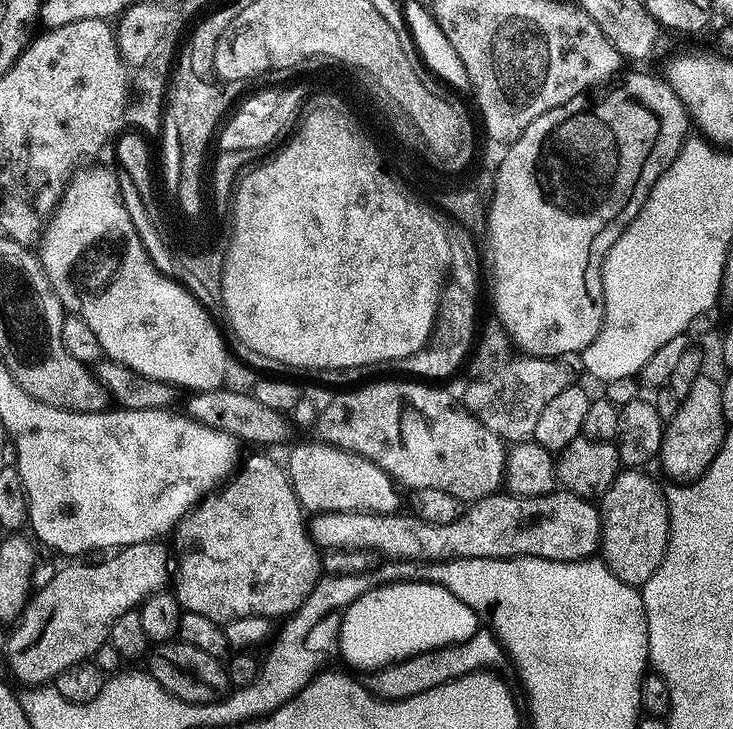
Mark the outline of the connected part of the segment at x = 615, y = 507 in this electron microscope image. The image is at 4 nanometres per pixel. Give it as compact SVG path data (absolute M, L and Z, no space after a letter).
M636 466L617 471L598 497L600 538L598 552L619 580L642 586L660 564L668 545L668 506L665 493Z

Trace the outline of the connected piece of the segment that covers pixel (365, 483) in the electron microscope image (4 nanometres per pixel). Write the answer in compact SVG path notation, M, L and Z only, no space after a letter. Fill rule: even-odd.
M320 440L300 444L288 456L286 471L296 499L307 511L396 512L397 487L372 461ZM396 489L396 490L395 490Z

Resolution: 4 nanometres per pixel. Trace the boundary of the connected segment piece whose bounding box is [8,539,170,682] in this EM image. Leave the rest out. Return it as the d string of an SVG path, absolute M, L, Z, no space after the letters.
M159 539L147 540L141 544L131 544L125 548L113 551L112 556L109 560L100 560L97 564L76 564L80 562L68 562L65 568L60 568L44 585L37 587L35 589L34 595L29 599L28 604L24 607L24 612L20 615L20 619L15 621L12 633L8 636L8 660L12 663L12 668L21 676L24 680L36 680L32 682L48 682L58 675L62 670L69 668L72 664L78 663L80 660L87 660L89 658L95 657L96 651L104 645L104 643L109 639L112 624L117 620L122 614L133 611L137 606L144 603L144 599L147 596L153 596L155 592L161 591L165 587L164 584L169 583L170 572L168 576L168 552L166 549L160 545L161 541Z

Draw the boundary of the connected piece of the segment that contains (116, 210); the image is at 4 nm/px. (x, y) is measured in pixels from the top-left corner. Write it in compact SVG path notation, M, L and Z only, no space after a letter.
M88 168L85 172L78 173L69 182L68 189L65 190L64 197L61 198L60 205L57 206L56 213L52 216L52 221L44 228L44 237L40 240L38 255L40 257L40 265L43 266L46 278L50 282L52 289L55 290L61 305L71 315L82 318L82 322L88 323L90 330L94 330L95 336L98 337L98 342L102 342L102 350L107 359L117 360L122 366L126 366L146 378L160 380L167 385L175 385L174 383L176 383L184 388L192 387L192 390L197 391L223 387L225 383L224 370L228 358L230 359L226 349L225 337L220 337L220 328L208 317L207 310L200 305L203 303L181 281L173 279L171 276L165 276L155 268L155 264L144 249L143 242L139 240L138 230L135 229L134 222L131 221L131 216L123 204L123 198L120 196L120 185L113 169L111 172L108 168Z

